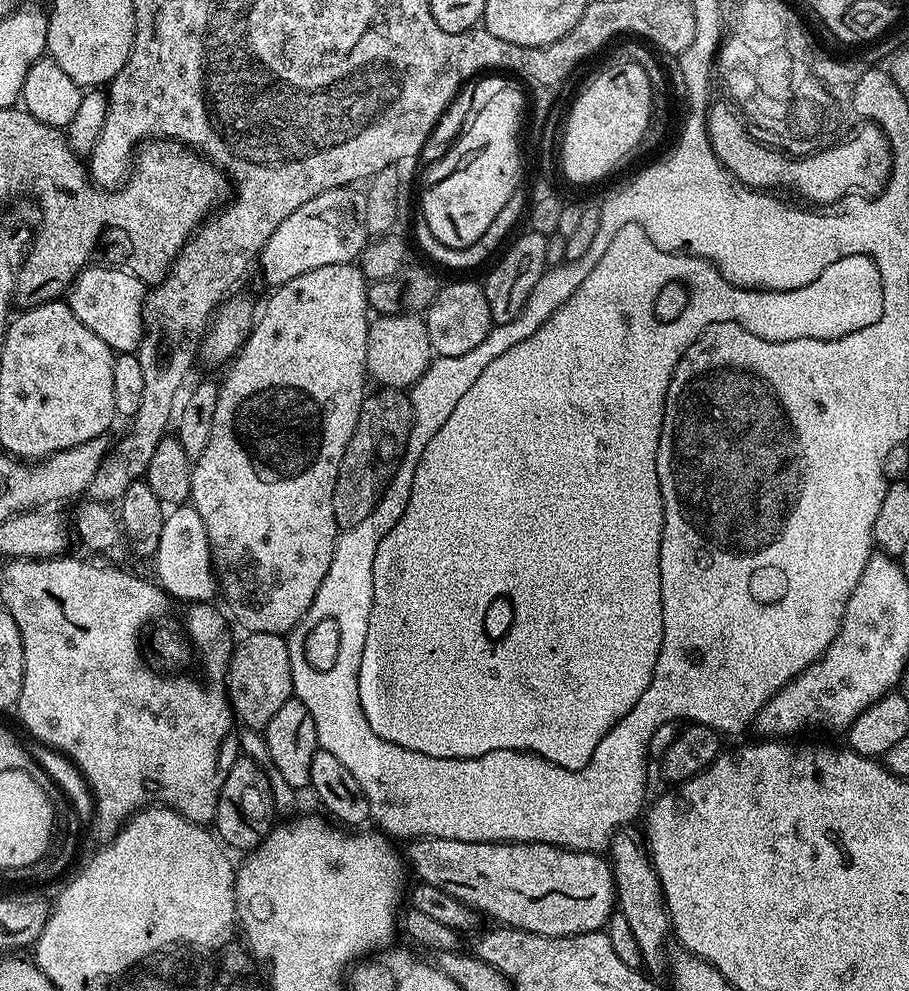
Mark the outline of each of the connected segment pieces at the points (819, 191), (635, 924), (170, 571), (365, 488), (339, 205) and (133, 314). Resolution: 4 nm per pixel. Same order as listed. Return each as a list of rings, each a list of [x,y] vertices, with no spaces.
[[[713,103],[708,109],[708,137],[710,146],[716,157],[730,169],[747,188],[753,190],[776,190],[785,188],[788,192],[797,192],[816,204],[832,204],[835,200],[844,200],[847,196],[869,196],[875,198],[888,186],[888,179],[892,177],[892,148],[888,144],[888,135],[875,126],[864,126],[857,136],[836,144],[833,148],[824,148],[821,152],[812,152],[809,156],[800,156],[795,160],[776,148],[767,148],[760,140],[755,140],[748,133],[749,125],[742,119],[741,113],[731,103]]]
[[[620,830],[612,837],[610,845],[610,867],[612,878],[616,881],[616,904],[618,911],[626,918],[630,931],[634,934],[634,942],[638,942],[640,959],[649,973],[657,974],[664,968],[664,943],[670,940],[668,914],[664,907],[664,891],[660,885],[658,874],[654,870],[652,860],[641,833]]]
[[[176,506],[164,517],[162,538],[158,538],[155,583],[159,584],[173,601],[188,600],[189,605],[211,601],[218,592],[216,573],[212,571],[212,555],[202,518],[191,506]]]
[[[380,386],[375,390],[377,392],[369,391],[364,397],[358,426],[354,426],[346,454],[342,454],[342,466],[338,466],[338,478],[334,482],[334,518],[340,530],[358,526],[358,522],[370,518],[384,491],[396,477],[408,449],[414,418],[411,395],[402,388]]]
[[[355,187],[331,188],[294,210],[274,230],[258,257],[263,278],[277,288],[318,266],[351,264],[360,256],[370,233],[364,227],[364,197]]]
[[[93,266],[83,268],[76,275],[72,282],[72,287],[66,296],[66,303],[72,312],[86,326],[86,330],[94,330],[106,346],[112,348],[116,354],[132,354],[139,349],[140,339],[144,337],[144,297],[146,295],[146,285],[138,277],[129,272],[124,272],[120,268],[110,268],[107,266]]]

